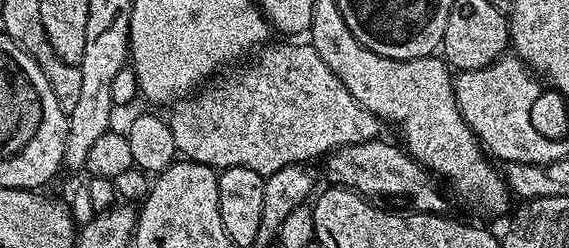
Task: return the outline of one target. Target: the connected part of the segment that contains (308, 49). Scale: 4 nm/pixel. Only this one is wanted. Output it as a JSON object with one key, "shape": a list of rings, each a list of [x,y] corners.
{"shape":[[[264,44],[254,54],[255,62],[244,71],[243,78],[231,77],[216,85],[208,84],[194,95],[175,102],[170,110],[169,124],[175,148],[186,160],[210,165],[219,171],[229,167],[249,167],[249,171],[257,171],[257,175],[266,179],[286,165],[309,163],[307,161],[313,157],[322,158],[330,151],[373,141],[380,136],[380,118],[353,99],[345,83],[337,79],[332,69],[325,67],[325,59],[317,55],[312,45],[271,44]]]}

